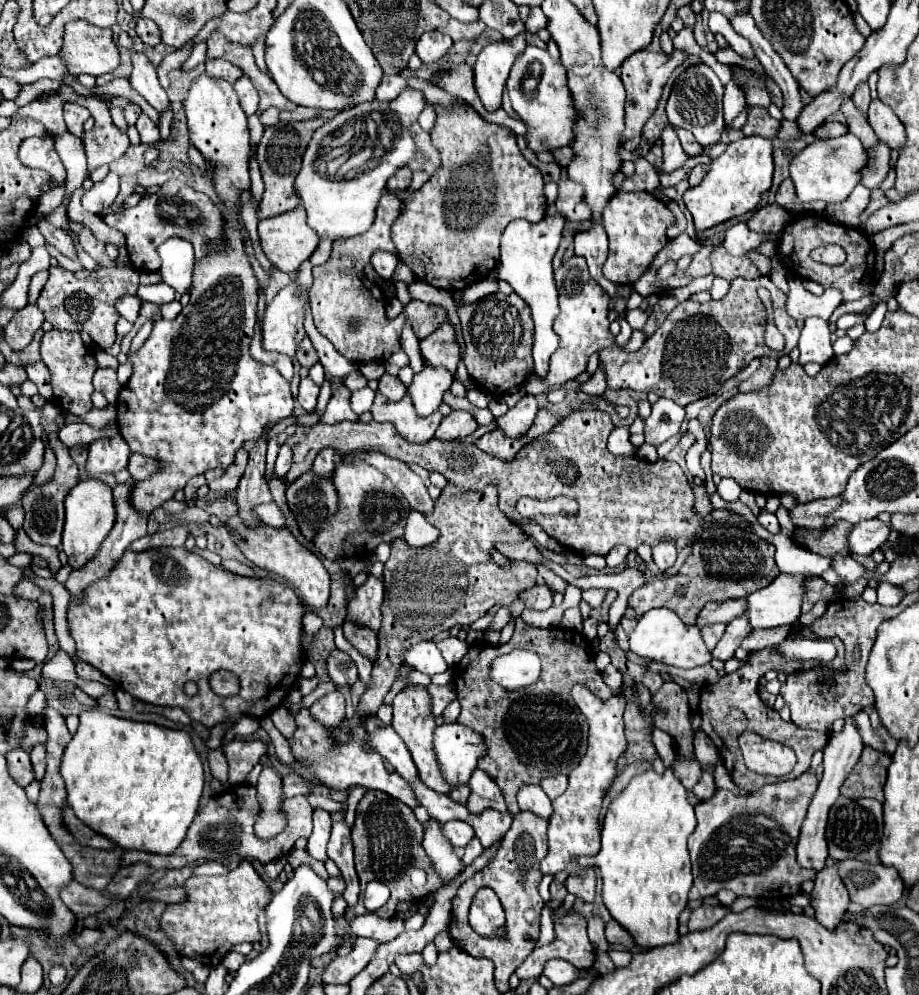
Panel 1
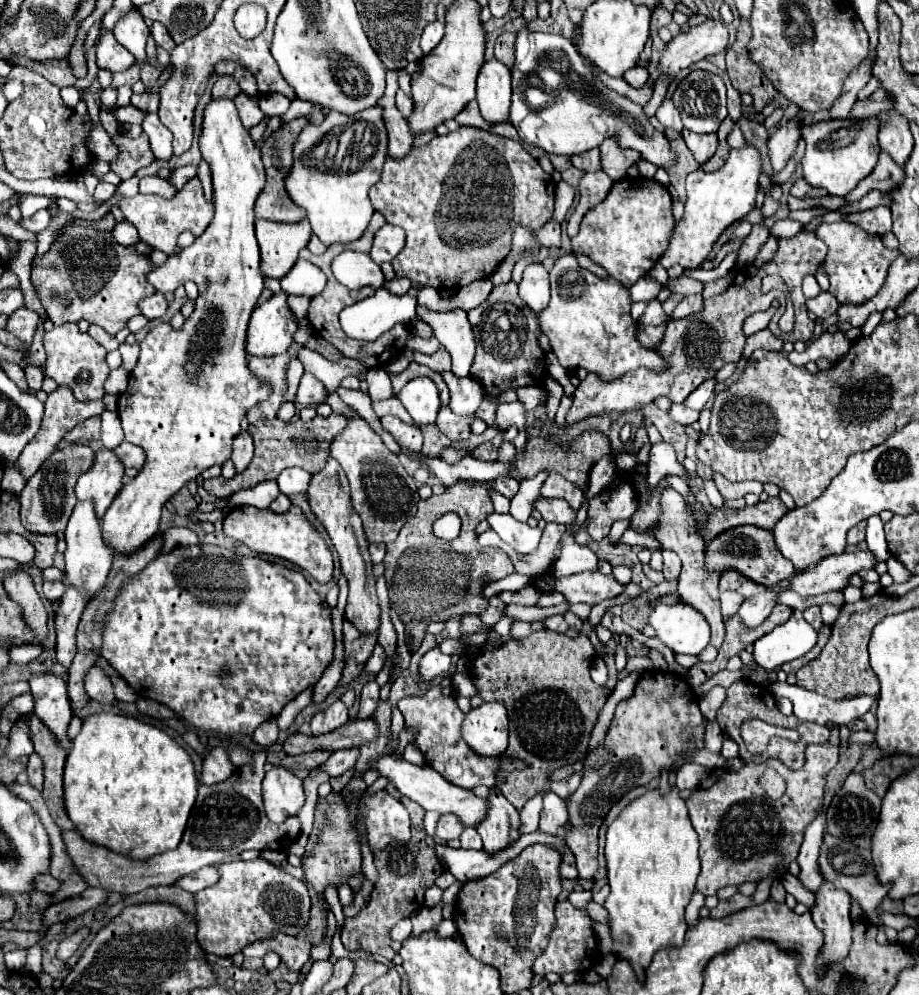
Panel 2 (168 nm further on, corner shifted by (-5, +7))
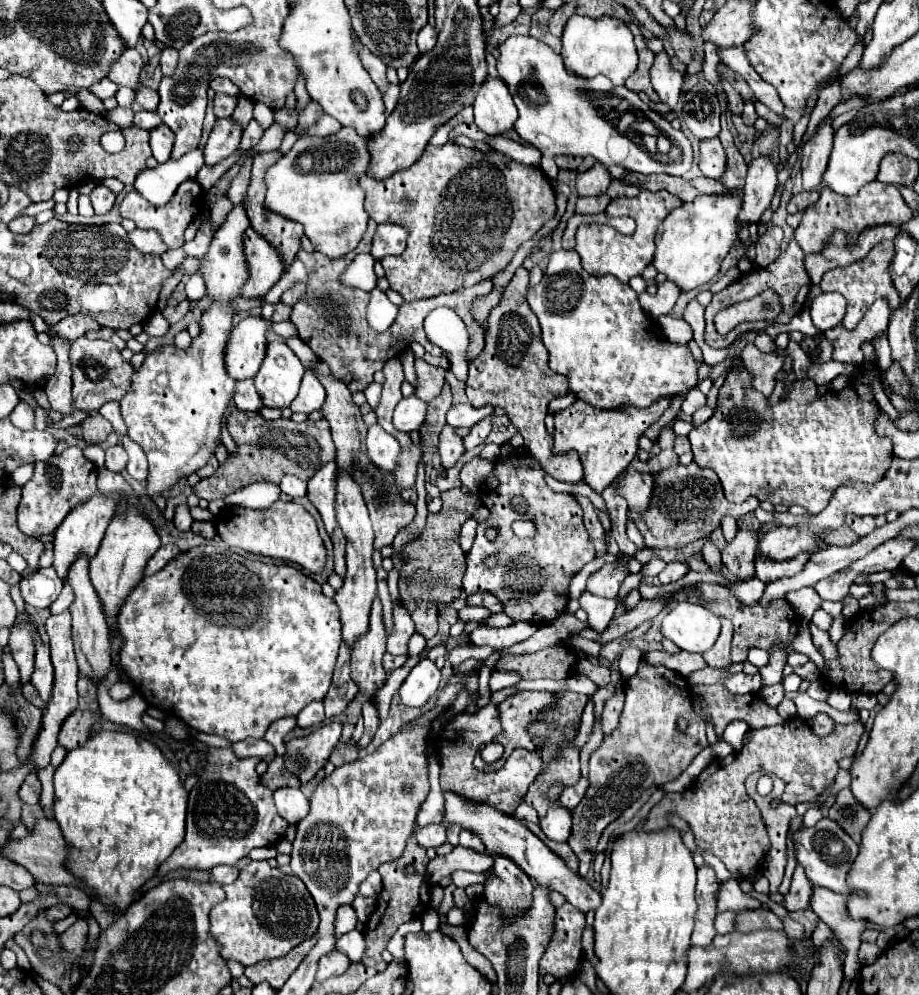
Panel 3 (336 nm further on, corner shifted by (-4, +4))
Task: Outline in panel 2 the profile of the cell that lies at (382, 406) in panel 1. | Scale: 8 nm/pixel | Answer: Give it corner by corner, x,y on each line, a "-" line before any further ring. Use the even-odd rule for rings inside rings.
384,415
380,419
380,423
382,423
384,431
388,431
402,449
412,451
412,453
422,449
422,429
420,427
406,425
398,417
394,417
394,415

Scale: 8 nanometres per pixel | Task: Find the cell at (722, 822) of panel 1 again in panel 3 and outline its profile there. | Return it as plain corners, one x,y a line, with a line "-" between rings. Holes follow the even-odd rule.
793,718
785,726
751,730
749,742
743,746
741,752
729,754
727,758
713,758
685,792
665,794
661,802
651,808
643,826
649,832
667,828
669,822
665,820
665,814
675,812
693,828
697,842
693,858
697,868
705,866
703,850
709,850
727,866
731,878
749,878
753,872
759,870
759,866
765,864
765,858
771,850
771,840
761,810
757,808
755,800
751,800
745,792
747,776
753,772
775,772
785,782
783,802
791,806
799,802
811,802
835,782
835,776
839,772
839,760
855,754
861,734
863,724
853,722
837,724
833,734
829,734
827,738
819,738
813,734
809,722
803,718
-
825,768
829,768
829,774
825,774

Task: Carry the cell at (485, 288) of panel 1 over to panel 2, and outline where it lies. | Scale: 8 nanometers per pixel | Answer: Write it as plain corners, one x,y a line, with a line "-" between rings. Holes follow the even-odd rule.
416,305
416,317
432,329
432,335
450,353
452,373
456,377
468,377
474,361
474,333
466,311
430,311
428,307

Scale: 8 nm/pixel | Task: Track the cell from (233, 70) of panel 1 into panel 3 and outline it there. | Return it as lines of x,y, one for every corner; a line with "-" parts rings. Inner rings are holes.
217,94
215,96
215,116
217,118
231,116
235,106
237,106
237,98
235,96
227,96
227,94

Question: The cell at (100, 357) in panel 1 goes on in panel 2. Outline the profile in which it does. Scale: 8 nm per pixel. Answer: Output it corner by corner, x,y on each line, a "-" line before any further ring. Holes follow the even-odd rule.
122,343
120,347
118,347
118,351
122,353
122,367
124,369
128,369
128,371
132,371
134,369
134,365
136,365
136,361
138,361
138,353
140,353
140,345
138,343
134,343
134,345
128,345
128,343

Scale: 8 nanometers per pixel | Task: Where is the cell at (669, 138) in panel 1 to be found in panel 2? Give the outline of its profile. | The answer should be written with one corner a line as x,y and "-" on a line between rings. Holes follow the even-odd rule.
664,99
662,101
662,105
656,111
656,117
658,117
658,121
664,127
672,127
676,131
682,131
682,127
684,127
682,125
682,119
680,119
680,111
676,109
676,105
674,105
672,99

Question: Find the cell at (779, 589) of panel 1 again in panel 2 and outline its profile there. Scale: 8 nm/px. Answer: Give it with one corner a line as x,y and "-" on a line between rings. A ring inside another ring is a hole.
856,551
856,553
840,553
822,559
814,567
800,571
794,579
790,589
802,597
820,595
828,591
844,591
848,579
862,569
874,569
880,561
872,551

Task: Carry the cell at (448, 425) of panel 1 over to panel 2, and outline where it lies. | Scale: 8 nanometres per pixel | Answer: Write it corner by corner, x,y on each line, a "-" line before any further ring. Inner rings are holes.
442,407
438,413
438,419
436,419
436,425
448,439
462,441
462,439
468,439
468,435
470,435
470,421
472,421
472,417
454,415
448,407

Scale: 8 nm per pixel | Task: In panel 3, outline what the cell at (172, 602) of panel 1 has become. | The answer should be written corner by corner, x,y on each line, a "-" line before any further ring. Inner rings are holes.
213,544
195,546
187,552
181,552
175,556
163,570
157,574
141,580
135,590
127,596
125,604
119,610
117,616
117,634
121,638
121,670
131,680
137,694
145,698
147,704
183,720
187,726
205,732
205,734
217,734
231,742
245,740
249,736
263,738
269,724
285,718
285,716
297,716
301,708
305,708
313,700
323,700
333,676
333,668
337,662
337,652
341,644
341,622
337,618
337,604
323,596
321,586
311,580
301,570
287,566
287,564
265,564
259,560
243,558
231,550
221,550

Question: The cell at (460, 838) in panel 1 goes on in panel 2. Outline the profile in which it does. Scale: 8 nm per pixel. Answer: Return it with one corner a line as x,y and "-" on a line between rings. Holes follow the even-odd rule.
440,815
438,825
436,825
436,837
440,837
442,841
458,839
462,829
464,827
458,823
458,817
456,815

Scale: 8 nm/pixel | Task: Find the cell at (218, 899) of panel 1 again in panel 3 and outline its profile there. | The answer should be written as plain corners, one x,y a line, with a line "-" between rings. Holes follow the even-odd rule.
265,860
249,862
237,882
223,886
223,890
225,900
211,910
209,934
225,960
251,966
267,958
285,956
305,938
311,938
319,926
319,914
305,884
295,874
283,874
279,868
271,868

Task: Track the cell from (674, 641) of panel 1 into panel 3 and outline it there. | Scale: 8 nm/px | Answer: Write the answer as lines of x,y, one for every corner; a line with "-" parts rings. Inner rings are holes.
679,602
661,622
663,638
669,638
685,652
699,654
715,644
719,630
719,616
691,602

